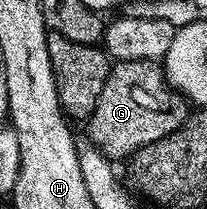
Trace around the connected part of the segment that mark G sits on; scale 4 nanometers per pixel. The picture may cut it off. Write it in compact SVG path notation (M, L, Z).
M157 61L113 62L108 68L102 97L94 105L94 113L86 120L86 138L111 161L127 160L154 141L162 141L188 122L190 104L175 91Z

